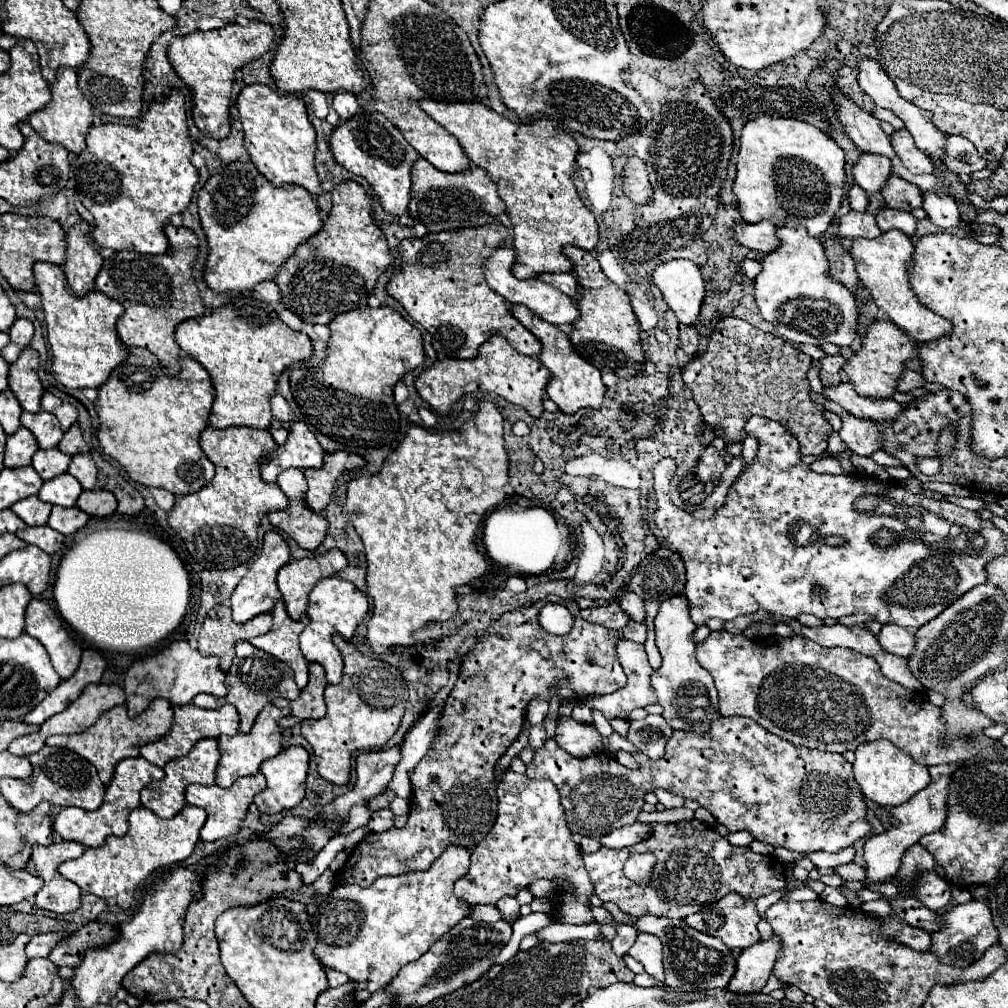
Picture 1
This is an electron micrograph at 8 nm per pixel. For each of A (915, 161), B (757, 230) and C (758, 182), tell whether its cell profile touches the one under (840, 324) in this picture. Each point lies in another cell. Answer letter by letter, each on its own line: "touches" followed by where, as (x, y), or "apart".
A: apart
B: touches (776, 237)
C: touches (804, 227)

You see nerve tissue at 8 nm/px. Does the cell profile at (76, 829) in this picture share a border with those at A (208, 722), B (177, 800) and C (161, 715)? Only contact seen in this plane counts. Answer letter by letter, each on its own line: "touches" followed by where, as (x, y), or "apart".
A: touches (150, 761)
B: touches (150, 783)
C: touches (116, 766)

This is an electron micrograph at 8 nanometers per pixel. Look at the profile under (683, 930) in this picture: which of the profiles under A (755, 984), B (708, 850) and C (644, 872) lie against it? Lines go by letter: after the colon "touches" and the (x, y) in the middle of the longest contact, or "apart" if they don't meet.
A: touches (733, 973)
B: touches (661, 916)
C: apart

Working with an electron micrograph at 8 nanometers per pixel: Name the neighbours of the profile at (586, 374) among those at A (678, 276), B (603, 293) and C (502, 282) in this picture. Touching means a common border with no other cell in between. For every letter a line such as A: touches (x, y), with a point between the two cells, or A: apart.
A: apart
B: touches (580, 354)
C: touches (539, 316)

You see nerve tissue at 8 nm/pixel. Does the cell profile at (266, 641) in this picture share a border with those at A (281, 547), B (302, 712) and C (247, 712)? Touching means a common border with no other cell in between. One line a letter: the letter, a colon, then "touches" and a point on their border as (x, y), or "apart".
A: touches (274, 604)
B: touches (308, 677)
C: touches (280, 661)

